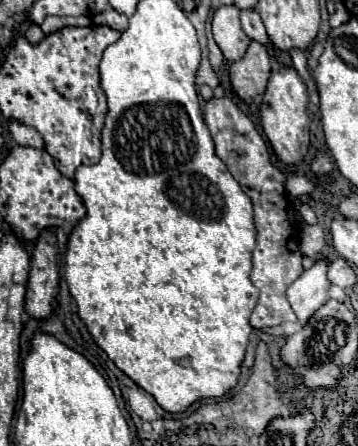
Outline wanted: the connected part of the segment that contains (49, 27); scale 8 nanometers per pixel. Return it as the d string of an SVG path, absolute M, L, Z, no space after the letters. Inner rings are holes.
M50 16L50 18L44 18L40 28L44 34L52 34L64 26L88 26L88 24L90 24L90 18L86 18L86 16L78 16L78 18L74 18L74 16Z

